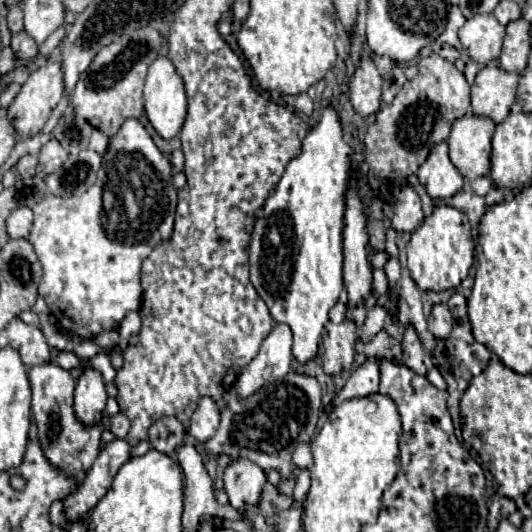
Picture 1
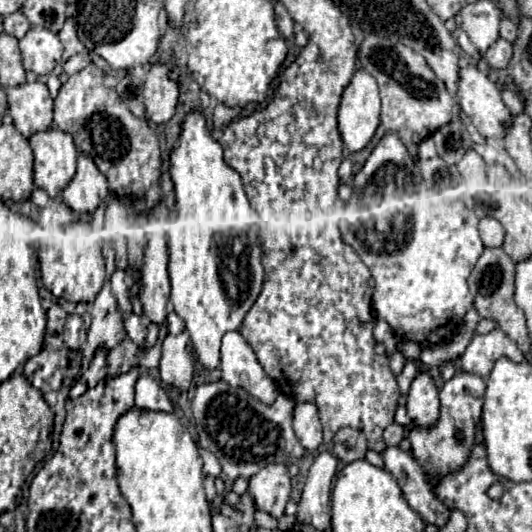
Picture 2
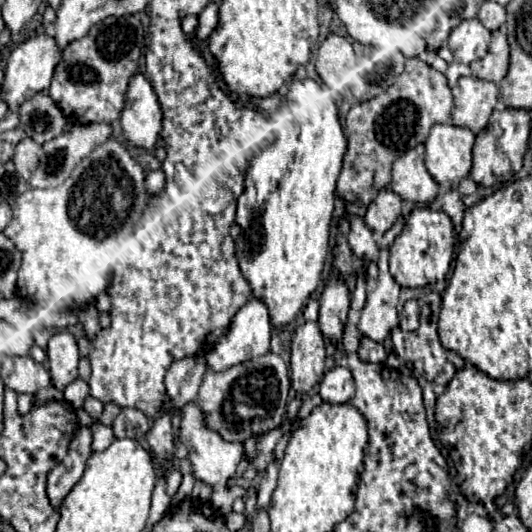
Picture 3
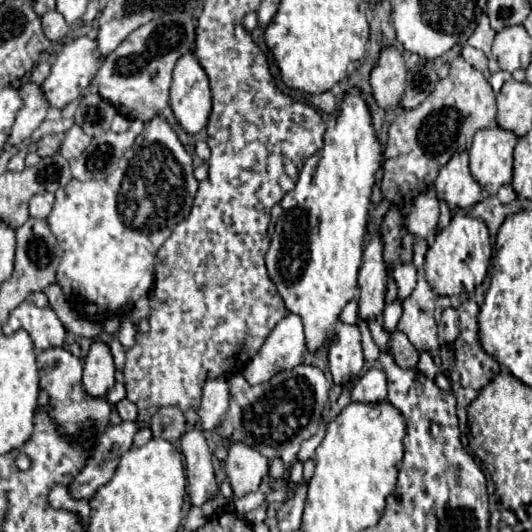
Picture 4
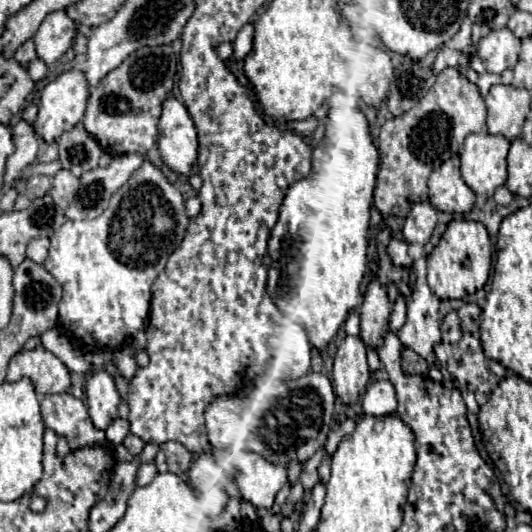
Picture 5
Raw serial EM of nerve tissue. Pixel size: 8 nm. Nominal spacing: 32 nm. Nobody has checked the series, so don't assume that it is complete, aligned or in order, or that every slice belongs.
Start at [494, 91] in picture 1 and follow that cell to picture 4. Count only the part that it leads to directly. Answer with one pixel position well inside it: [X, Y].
[519, 103]

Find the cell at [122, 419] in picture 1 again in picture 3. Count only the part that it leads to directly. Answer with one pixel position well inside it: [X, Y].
[94, 408]

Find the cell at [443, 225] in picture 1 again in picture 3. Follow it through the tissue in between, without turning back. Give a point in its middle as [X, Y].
[422, 254]

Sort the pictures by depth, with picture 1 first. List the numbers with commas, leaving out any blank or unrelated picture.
1, 2, 4, 5, 3

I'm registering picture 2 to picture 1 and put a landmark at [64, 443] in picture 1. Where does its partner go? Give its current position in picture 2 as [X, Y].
[449, 452]

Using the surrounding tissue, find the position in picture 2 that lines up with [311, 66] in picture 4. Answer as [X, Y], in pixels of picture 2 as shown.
[239, 80]

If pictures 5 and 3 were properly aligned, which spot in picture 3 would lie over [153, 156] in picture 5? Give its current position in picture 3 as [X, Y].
[116, 127]

